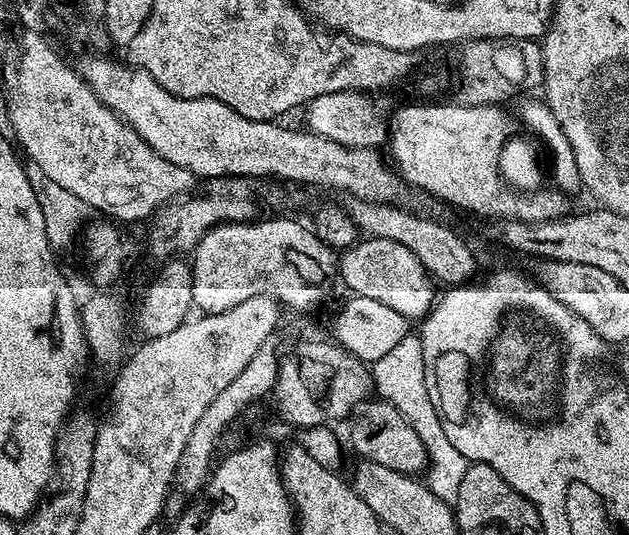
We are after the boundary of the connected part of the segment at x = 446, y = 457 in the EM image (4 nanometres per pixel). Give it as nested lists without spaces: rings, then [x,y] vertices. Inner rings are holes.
[[[409,333],[381,359],[371,366],[373,390],[382,401],[393,404],[409,420],[409,424],[421,436],[427,449],[429,463],[425,471],[425,482],[432,493],[444,500],[454,500],[457,488],[461,488],[461,476],[465,476],[468,460],[453,448],[449,436],[445,436],[445,428],[441,424],[441,416],[437,408],[433,408],[433,400],[425,384],[425,360],[421,340],[414,333]]]

